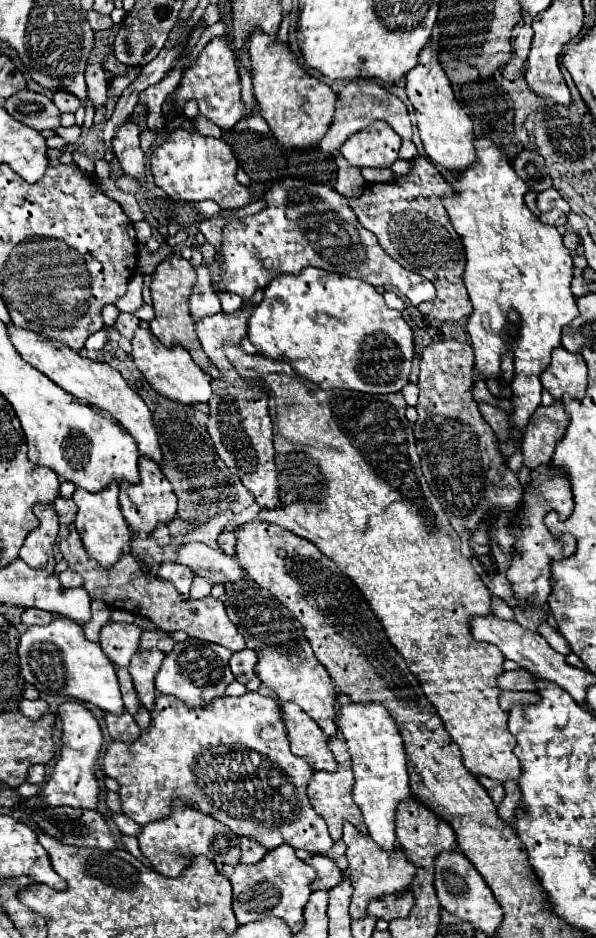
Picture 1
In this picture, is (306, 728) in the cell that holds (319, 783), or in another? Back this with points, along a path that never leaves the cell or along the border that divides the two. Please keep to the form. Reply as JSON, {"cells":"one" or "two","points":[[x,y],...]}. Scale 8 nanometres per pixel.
{"cells":"two","points":[[315,771],[333,772],[337,770],[336,759],[333,757],[332,751],[329,749],[328,746],[329,737]]}

